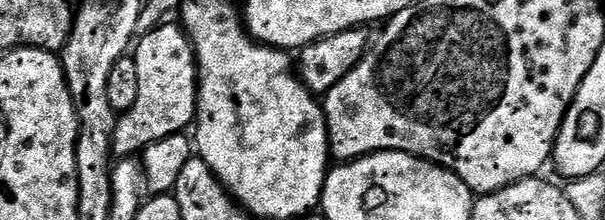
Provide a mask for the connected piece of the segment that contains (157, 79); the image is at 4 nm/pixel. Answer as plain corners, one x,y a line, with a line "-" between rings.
161,24
156,29
139,39
134,50
136,67
138,68
138,100
130,110
119,115
116,131
112,133
112,153
116,156
136,156
147,146
152,146
171,134
187,131
193,125
196,116
196,91
198,75
196,72
196,51
192,49
192,39
188,37
183,25
168,26

